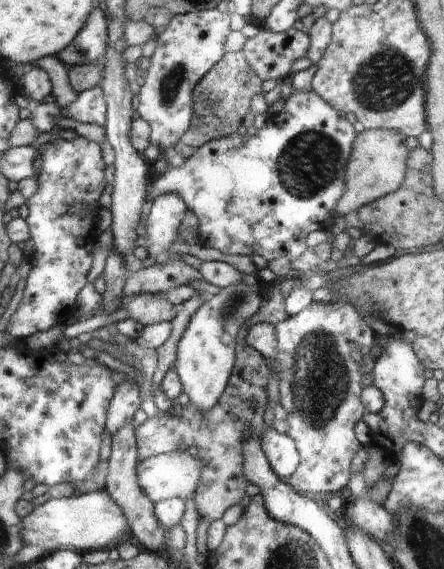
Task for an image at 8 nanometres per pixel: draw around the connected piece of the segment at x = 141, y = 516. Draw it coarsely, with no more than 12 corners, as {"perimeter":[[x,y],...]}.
{"perimeter":[[132,420],[112,434],[104,490],[119,504],[133,540],[165,549],[167,531],[142,494]]}

